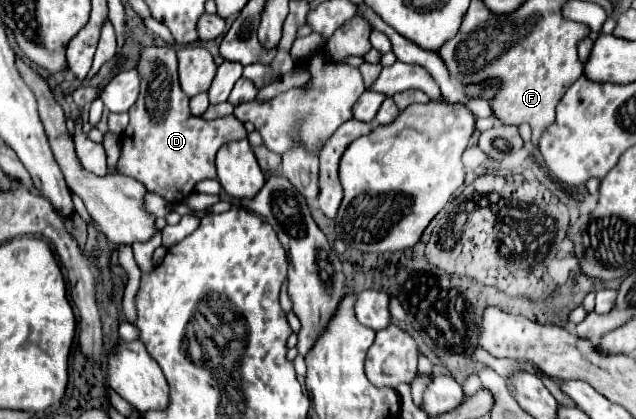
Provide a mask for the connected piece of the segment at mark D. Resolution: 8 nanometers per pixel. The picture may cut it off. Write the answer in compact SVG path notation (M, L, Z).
M148 47L142 51L138 71L142 75L140 97L130 109L130 127L122 135L122 153L116 173L130 175L144 183L148 193L164 197L168 203L184 201L198 181L216 179L216 151L236 139L246 139L244 125L234 117L206 121L190 113L190 97L178 83L178 59L174 47Z

